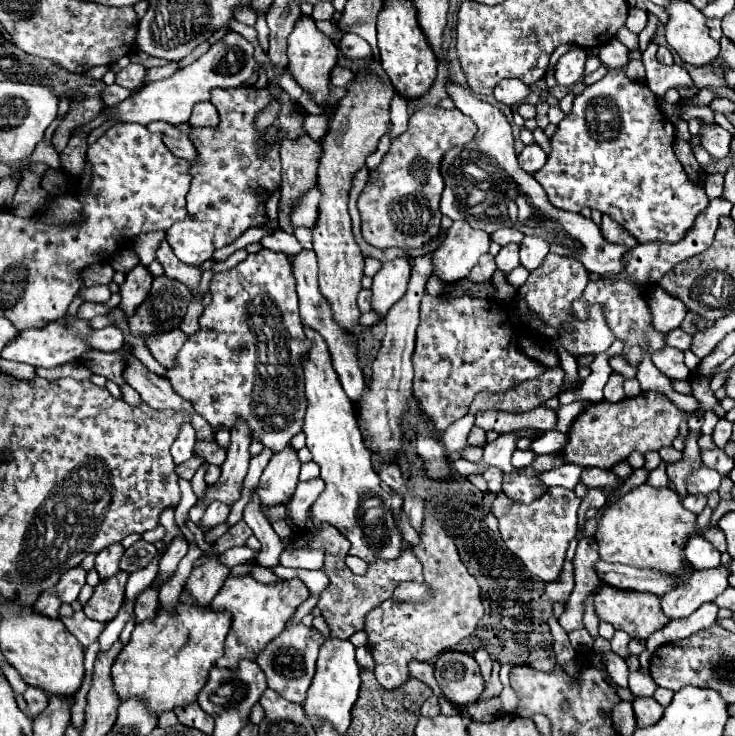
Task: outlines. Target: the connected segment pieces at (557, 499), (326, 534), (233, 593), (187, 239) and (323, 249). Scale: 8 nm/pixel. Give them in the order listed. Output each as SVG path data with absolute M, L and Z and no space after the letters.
M548 487L546 493L532 503L516 503L514 499L508 499L508 495L496 493L490 511L498 519L502 541L526 565L526 569L544 581L556 581L566 557L568 543L578 533L580 503L582 499L574 491Z
M310 513L304 529L300 531L300 537L306 541L304 545L306 549L324 549L322 571L328 575L330 585L320 593L318 609L322 611L322 617L326 619L328 629L330 629L330 637L334 639L348 639L352 633L360 631L364 627L366 613L378 607L382 601L390 599L392 591L396 589L400 581L422 581L420 561L416 559L416 555L412 555L412 545L406 539L402 541L402 553L398 559L394 561L376 559L376 563L368 565L366 575L356 575L346 565L350 543L348 539L344 539L344 535L340 535L340 531L336 531L336 527L332 527L330 523L322 523L320 527L316 527L312 521L312 513Z
M250 575L244 577L230 577L226 579L224 587L218 591L218 595L212 599L212 611L230 611L232 615L232 627L226 637L224 657L216 661L216 667L236 669L242 659L256 661L256 655L264 651L264 647L284 631L288 619L294 615L296 607L304 603L310 597L310 591L300 579L282 581L278 585L262 585L254 581Z
M248 85L236 87L236 89L216 89L212 93L212 103L218 109L220 125L216 129L204 129L194 127L194 133L190 141L194 143L198 151L198 163L192 163L192 187L186 195L188 201L188 217L174 223L166 231L166 241L174 249L176 257L182 263L200 265L208 259L212 259L214 251L230 245L236 241L246 229L268 225L268 217L264 213L264 207L258 205L256 189L266 189L266 195L270 195L280 185L280 157L278 157L278 141L282 137L298 137L304 133L302 113L294 113L294 101L288 97L288 93L282 91L280 95L280 115L272 123L266 141L268 141L268 153L266 159L260 159L256 155L254 139L256 131L252 127L254 117L268 105L270 95L268 89L252 89Z
M366 65L352 85L348 85L348 95L338 101L336 113L330 119L328 133L322 137L322 157L318 167L318 185L322 189L320 215L314 227L314 253L318 257L318 285L320 293L326 297L332 317L340 327L358 335L360 309L356 307L356 295L362 289L360 279L364 277L364 257L354 241L350 215L348 215L348 191L352 185L352 175L364 165L366 157L376 149L378 139L386 133L390 121L390 99L392 89L388 89L370 65Z

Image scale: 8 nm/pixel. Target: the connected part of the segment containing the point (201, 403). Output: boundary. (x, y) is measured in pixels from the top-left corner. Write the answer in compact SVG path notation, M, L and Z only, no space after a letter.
M260 249L248 255L234 269L226 273L216 273L210 283L212 303L204 309L200 317L200 331L190 335L178 353L178 365L168 369L166 377L172 387L188 401L194 403L196 413L200 413L216 431L220 425L228 429L234 425L236 417L244 417L252 429L252 437L262 441L264 447L272 451L282 451L290 439L302 431L306 395L304 395L304 373L300 365L300 355L308 351L308 341L302 329L302 319L298 313L296 283L292 279L292 263L284 253L270 249Z

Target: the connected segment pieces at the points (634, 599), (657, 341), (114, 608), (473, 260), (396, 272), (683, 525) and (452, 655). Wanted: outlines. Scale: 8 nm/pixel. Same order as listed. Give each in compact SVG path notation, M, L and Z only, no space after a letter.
M606 585L596 595L594 607L598 619L638 639L648 639L650 633L658 631L668 621L664 619L664 611L660 611L660 597L652 593L616 591Z
M602 277L600 281L590 281L588 287L584 289L582 299L578 299L578 301L574 303L574 315L576 315L578 319L586 319L586 305L592 305L592 303L604 305L604 313L606 313L608 325L610 325L610 329L614 331L616 339L624 339L624 341L626 341L626 347L624 347L622 357L624 357L628 363L638 365L638 363L642 361L642 347L646 345L646 339L648 339L650 353L664 347L664 333L654 331L654 327L652 327L652 315L650 315L648 303L646 303L646 299L644 299L644 293L642 293L640 289L636 289L630 279Z
M120 571L114 577L108 577L104 581L100 581L94 587L94 595L90 597L90 601L84 605L84 613L90 619L108 623L112 621L122 603L124 603L124 589L126 589L126 581L128 581L128 573Z
M454 221L452 227L448 229L448 233L446 233L446 239L434 251L434 275L438 275L440 279L444 279L448 283L464 279L470 273L470 269L478 263L480 255L488 253L490 243L492 243L492 239L486 231L474 229L466 221Z
M396 257L390 263L384 263L382 269L374 275L372 285L372 307L382 317L386 317L388 309L402 299L406 293L406 285L410 279L410 263L408 257Z
M644 483L626 493L598 521L596 539L600 545L600 559L608 563L622 563L640 569L652 567L664 573L674 573L686 561L684 545L688 535L694 531L694 523L696 515L682 507L676 491L668 487L656 489Z
M444 651L434 661L434 675L444 697L456 707L478 701L484 691L480 667L472 655L460 651Z

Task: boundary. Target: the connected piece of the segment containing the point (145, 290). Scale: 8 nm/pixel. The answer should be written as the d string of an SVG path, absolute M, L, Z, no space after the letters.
M138 263L138 265L126 275L124 285L120 287L122 303L120 303L118 307L124 309L128 317L134 313L134 309L136 309L136 307L146 299L146 295L150 293L152 281L154 281L154 277L148 275L148 269L146 269L142 263Z

